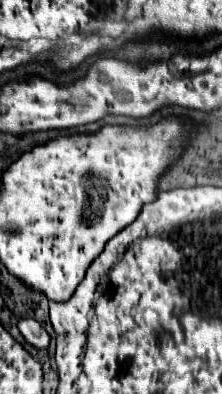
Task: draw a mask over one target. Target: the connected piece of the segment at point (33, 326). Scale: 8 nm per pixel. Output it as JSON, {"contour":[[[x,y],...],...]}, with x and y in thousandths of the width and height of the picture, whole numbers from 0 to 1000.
{"contour":[[[95,807],[77,822],[95,853],[158,883],[212,883],[221,878],[221,848],[185,832],[185,822],[149,807]]]}

